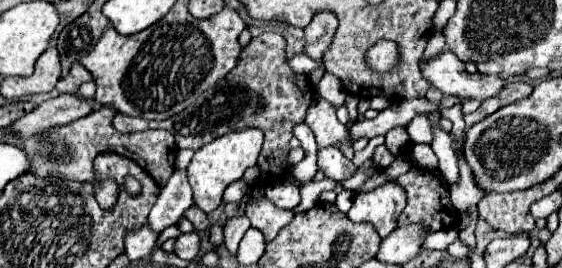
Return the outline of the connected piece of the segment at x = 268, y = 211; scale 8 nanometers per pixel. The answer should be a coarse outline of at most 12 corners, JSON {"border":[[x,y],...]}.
{"border":[[250,200],[246,216],[266,244],[290,224],[294,214],[270,200]]}

